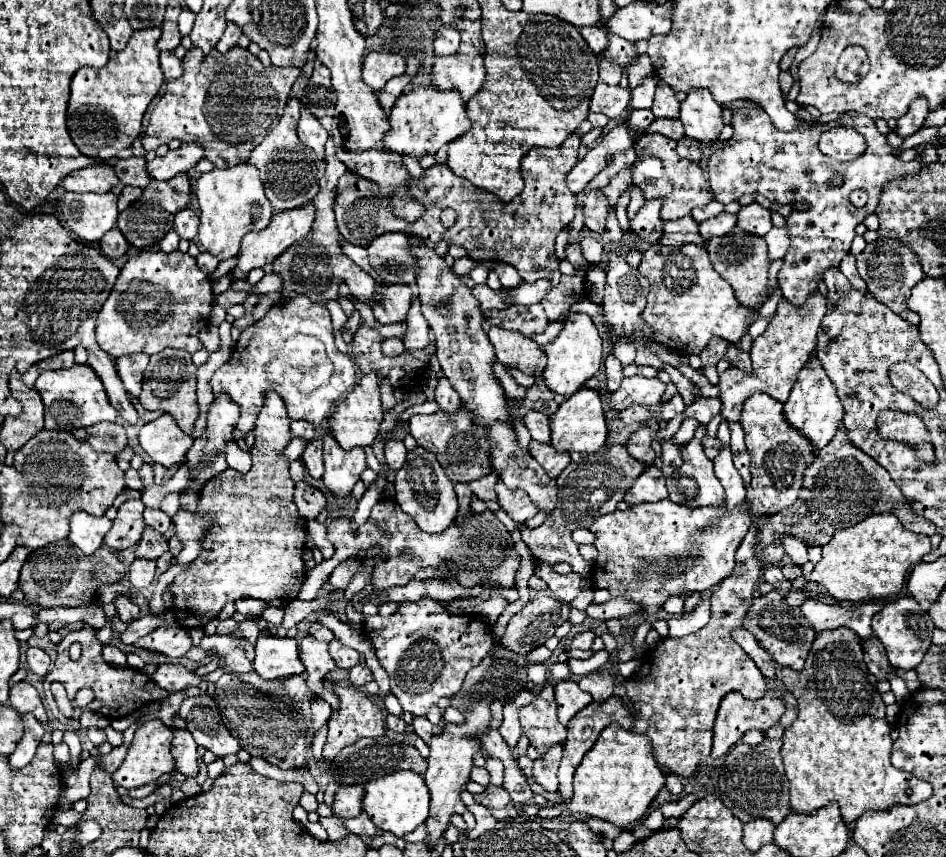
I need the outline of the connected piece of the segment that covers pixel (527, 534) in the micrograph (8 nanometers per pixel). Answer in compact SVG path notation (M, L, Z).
M613 445L607 451L593 453L591 457L583 459L581 463L569 463L563 473L557 477L557 487L559 487L559 503L555 511L547 517L547 521L541 527L529 529L525 527L521 531L521 539L525 537L525 543L531 547L531 553L535 559L541 559L549 565L557 561L565 561L573 567L575 573L587 575L591 567L585 563L585 559L579 555L579 545L571 539L571 533L579 527L591 527L595 519L601 515L613 513L617 503L625 495L625 487L631 485L635 477L641 475L645 469L643 463L631 459L627 449L623 445Z

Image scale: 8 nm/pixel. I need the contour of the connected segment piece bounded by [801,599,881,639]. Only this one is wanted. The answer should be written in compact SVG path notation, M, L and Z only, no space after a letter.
M807 599L801 605L801 611L813 631L823 629L837 629L837 627L849 627L853 629L861 639L871 639L871 617L881 609L881 603L865 603L859 607L839 607L839 605L827 605L815 599Z

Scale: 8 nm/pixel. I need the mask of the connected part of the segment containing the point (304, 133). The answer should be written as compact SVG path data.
M307 111L301 113L299 125L297 125L297 135L309 149L313 149L319 155L319 159L323 159L323 153L325 153L323 145L325 145L329 133L323 129L323 125L311 113L307 113Z

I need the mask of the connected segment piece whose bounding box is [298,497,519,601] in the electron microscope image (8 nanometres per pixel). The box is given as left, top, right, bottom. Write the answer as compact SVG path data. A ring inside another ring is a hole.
M383 497L373 505L371 517L359 527L353 527L353 517L331 519L331 523L327 525L327 539L333 543L335 555L306 573L305 581L298 594L301 600L315 599L333 569L343 559L359 557L365 561L365 555L373 545L381 547L379 555L375 555L373 559L371 583L375 587L405 585L415 577L419 569L435 567L445 581L453 579L463 589L473 589L477 585L479 587L497 585L497 587L507 589L515 585L515 575L519 569L519 555L513 547L511 537L503 535L501 539L495 539L495 513L493 511L475 513L471 509L471 519L467 519L467 523L463 525L453 523L453 527L447 527L447 531L431 535L431 533L423 533L417 527L417 523L407 517L393 497ZM447 561L453 561L455 569L449 569Z

